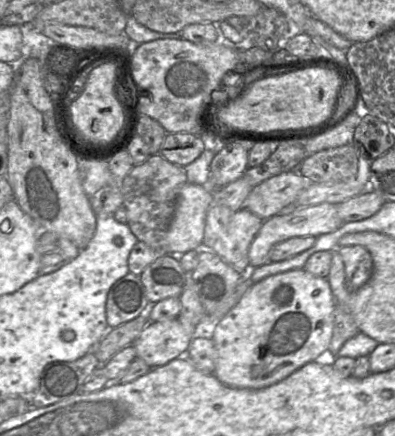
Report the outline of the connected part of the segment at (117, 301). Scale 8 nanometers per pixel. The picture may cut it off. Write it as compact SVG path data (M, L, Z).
M129 272L115 282L108 292L106 320L109 329L140 316L148 302L140 276Z

